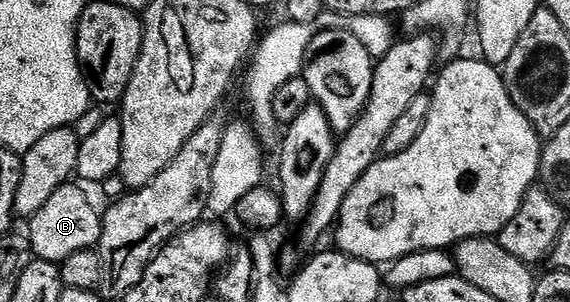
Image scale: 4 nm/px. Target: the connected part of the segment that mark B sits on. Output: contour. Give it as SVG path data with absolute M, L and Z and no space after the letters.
M68 183L53 191L53 196L37 215L30 218L29 236L31 238L32 254L40 261L62 263L76 251L85 251L98 246L103 230L103 218L100 210L95 210L93 202L87 198L87 193L75 183Z

